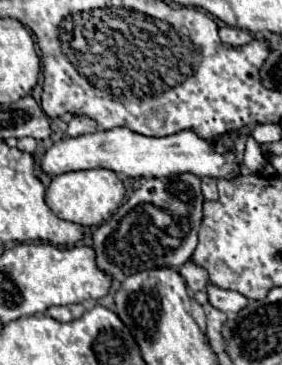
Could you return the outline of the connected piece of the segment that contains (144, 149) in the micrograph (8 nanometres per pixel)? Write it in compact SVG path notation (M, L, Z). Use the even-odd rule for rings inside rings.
M111 128L111 130L99 130L93 134L83 134L77 138L63 138L55 142L41 160L41 170L49 176L59 176L65 172L75 170L89 170L89 168L109 168L117 174L139 178L139 176L177 176L183 172L191 172L199 178L211 176L211 178L233 178L239 174L239 164L235 162L235 154L219 154L211 150L211 144L207 140L201 140L195 132L183 130L171 136L163 138L151 138L137 134L129 128Z

